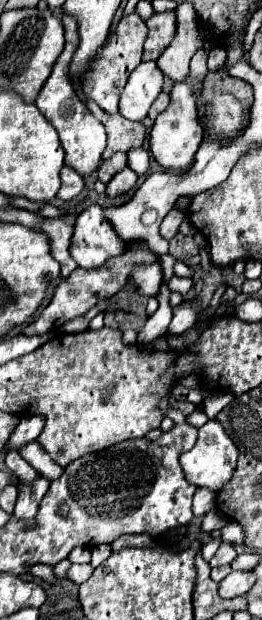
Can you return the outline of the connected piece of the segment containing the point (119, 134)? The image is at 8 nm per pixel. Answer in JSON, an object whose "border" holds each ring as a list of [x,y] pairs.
{"border":[[[86,101],[90,113],[106,127],[108,147],[102,153],[102,159],[110,159],[116,151],[130,151],[132,147],[142,147],[144,143],[144,125],[140,121],[124,119],[122,115],[104,115],[104,111],[92,101]]]}

